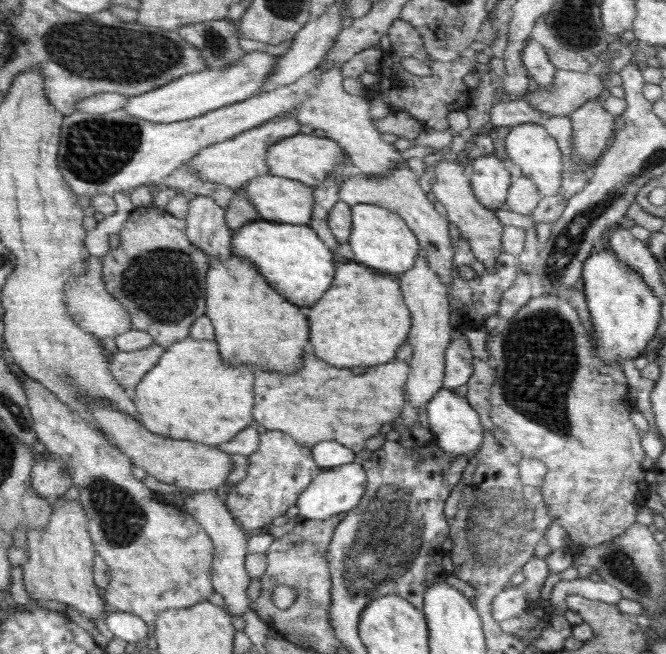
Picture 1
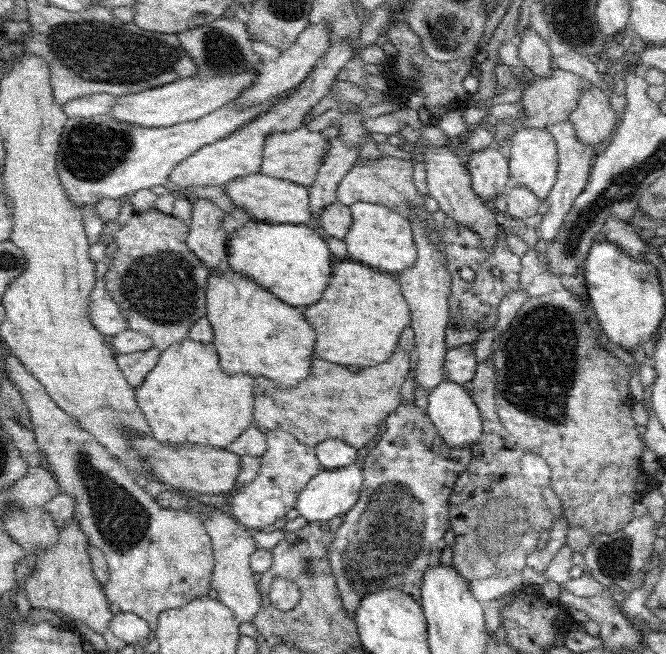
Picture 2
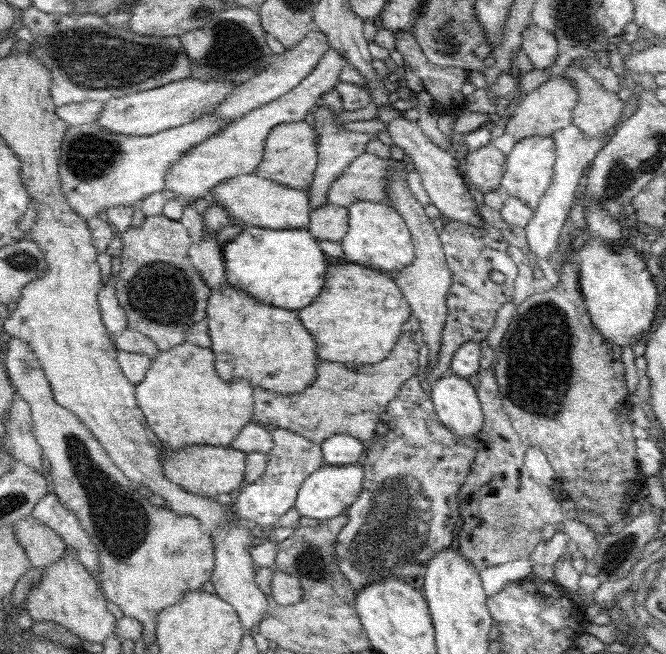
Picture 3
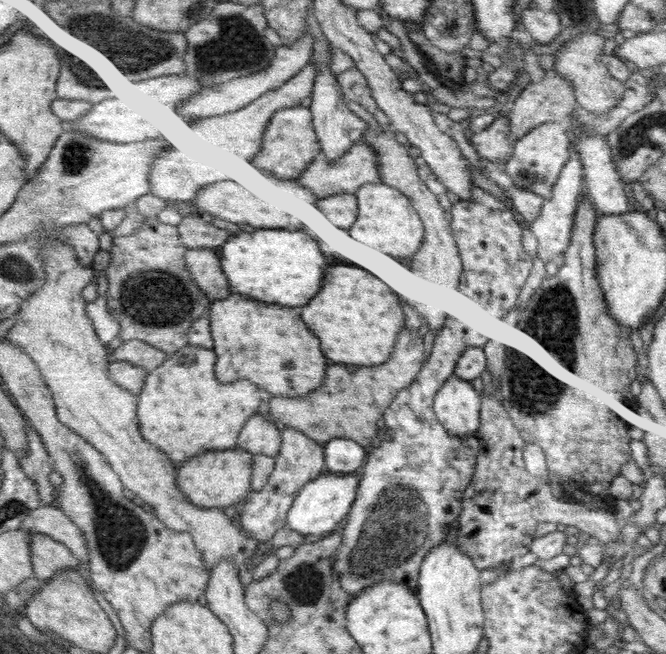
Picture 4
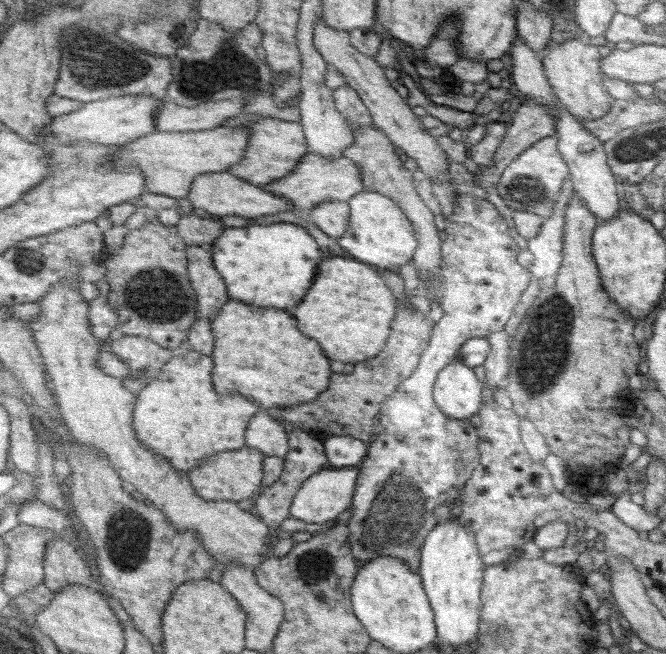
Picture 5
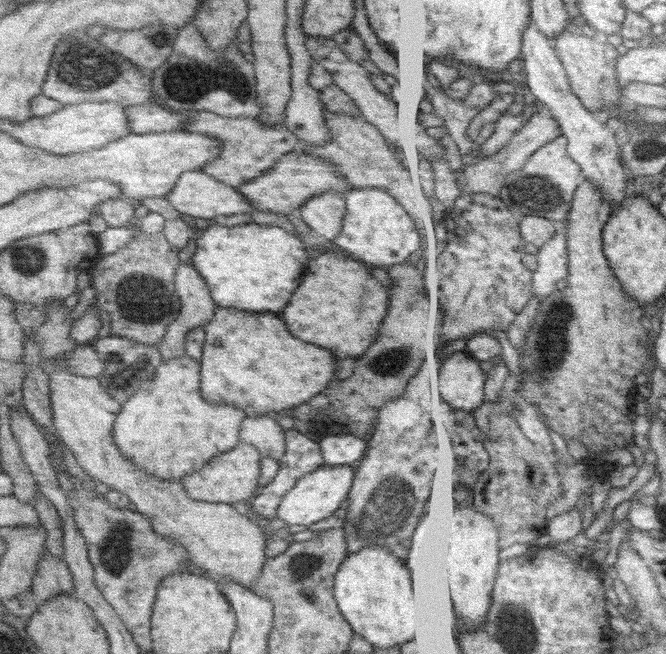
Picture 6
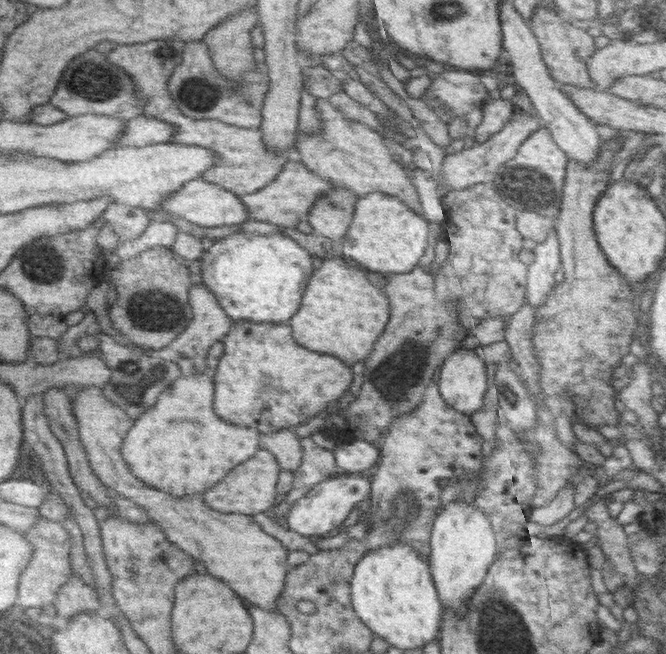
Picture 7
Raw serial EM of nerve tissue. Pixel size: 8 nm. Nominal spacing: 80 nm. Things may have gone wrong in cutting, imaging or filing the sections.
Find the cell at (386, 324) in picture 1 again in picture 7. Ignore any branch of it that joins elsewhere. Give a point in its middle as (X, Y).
(344, 314)

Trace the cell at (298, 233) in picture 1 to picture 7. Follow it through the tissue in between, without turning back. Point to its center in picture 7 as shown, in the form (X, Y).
(263, 278)

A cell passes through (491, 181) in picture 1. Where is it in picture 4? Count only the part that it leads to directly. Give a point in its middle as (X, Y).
(493, 145)

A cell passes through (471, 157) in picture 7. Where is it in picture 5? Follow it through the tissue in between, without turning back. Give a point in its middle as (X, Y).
(531, 123)

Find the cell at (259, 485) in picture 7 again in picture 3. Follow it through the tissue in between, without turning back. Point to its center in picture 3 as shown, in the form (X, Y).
(206, 470)

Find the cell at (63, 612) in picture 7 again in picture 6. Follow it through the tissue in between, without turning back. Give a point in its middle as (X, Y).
(55, 579)

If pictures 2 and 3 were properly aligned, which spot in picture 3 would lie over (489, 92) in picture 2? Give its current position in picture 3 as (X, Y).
(490, 95)

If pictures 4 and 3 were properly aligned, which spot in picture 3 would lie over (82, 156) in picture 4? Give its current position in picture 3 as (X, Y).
(89, 157)

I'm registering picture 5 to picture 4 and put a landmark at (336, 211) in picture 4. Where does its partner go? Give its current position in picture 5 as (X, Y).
(328, 220)

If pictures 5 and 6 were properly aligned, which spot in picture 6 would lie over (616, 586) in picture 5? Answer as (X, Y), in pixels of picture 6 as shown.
(628, 585)

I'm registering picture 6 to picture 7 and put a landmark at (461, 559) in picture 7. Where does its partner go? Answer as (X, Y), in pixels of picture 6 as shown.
(471, 549)

